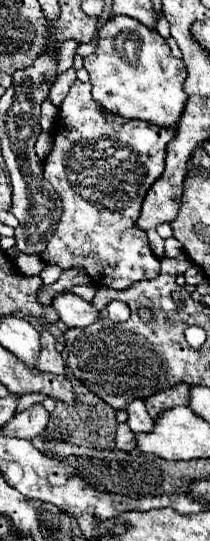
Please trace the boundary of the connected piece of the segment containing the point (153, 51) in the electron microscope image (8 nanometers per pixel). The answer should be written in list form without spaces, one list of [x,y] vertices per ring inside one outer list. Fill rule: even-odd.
[[[114,16],[98,30],[96,50],[84,58],[84,68],[90,74],[92,98],[102,108],[104,114],[116,114],[124,120],[146,120],[162,128],[174,128],[174,130],[178,128],[180,116],[188,100],[188,94],[182,88],[186,72],[184,64],[172,56],[166,40],[156,30],[144,26],[134,18]]]

